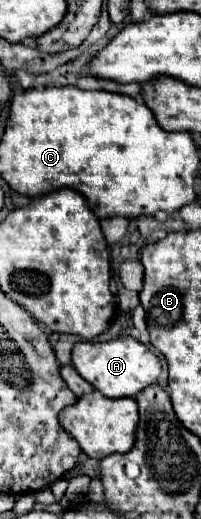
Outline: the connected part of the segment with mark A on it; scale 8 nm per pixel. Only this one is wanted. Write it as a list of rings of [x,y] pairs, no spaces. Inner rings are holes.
[[[113,338],[107,342],[79,342],[73,348],[75,370],[93,384],[107,398],[135,398],[143,388],[157,382],[161,374],[161,360],[143,342],[135,338]]]

